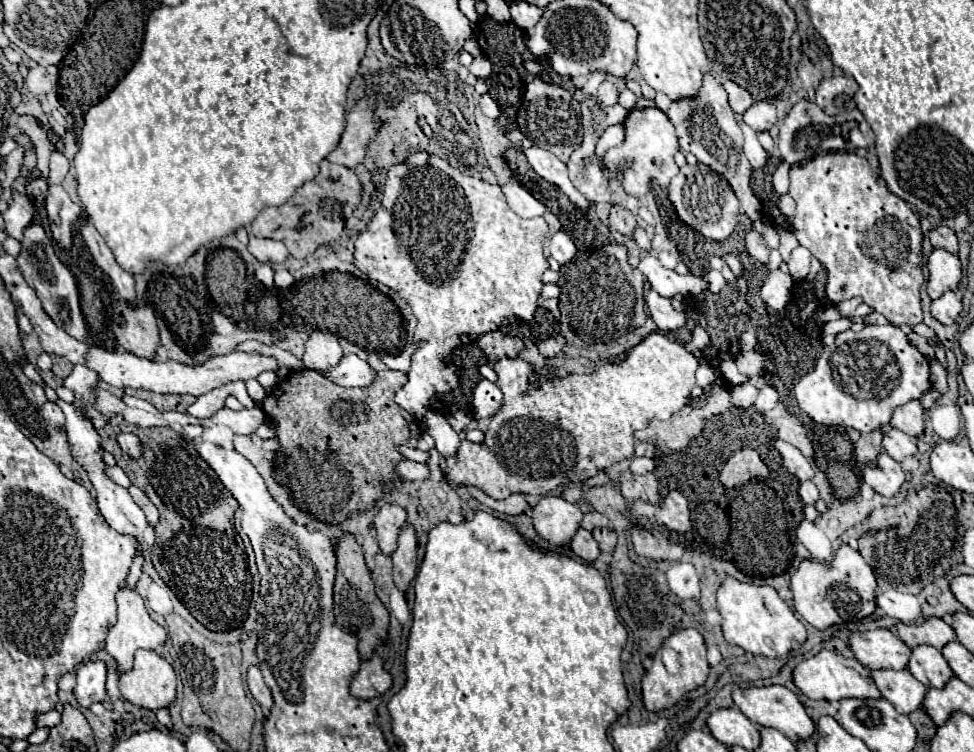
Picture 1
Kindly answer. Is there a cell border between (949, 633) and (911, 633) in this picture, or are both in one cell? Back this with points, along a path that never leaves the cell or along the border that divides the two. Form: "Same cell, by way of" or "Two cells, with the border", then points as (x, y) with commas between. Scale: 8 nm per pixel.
Same cell, by way of (930, 631)

